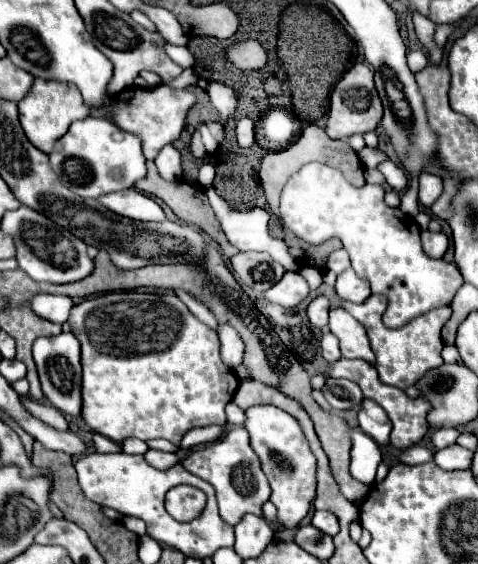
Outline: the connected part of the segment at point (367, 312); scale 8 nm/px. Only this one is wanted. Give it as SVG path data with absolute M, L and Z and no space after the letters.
M371 295L369 299L365 299L359 305L345 301L343 309L347 309L357 321L361 321L365 325L367 335L371 339L371 347L377 355L375 367L377 367L379 379L383 383L395 385L399 389L407 389L407 387L415 385L429 369L435 369L443 363L443 359L441 359L441 349L443 349L441 329L451 317L451 307L433 309L433 311L413 319L411 323L407 323L405 327L399 327L399 329L389 329L383 325L381 315L387 309L387 299L381 295Z

